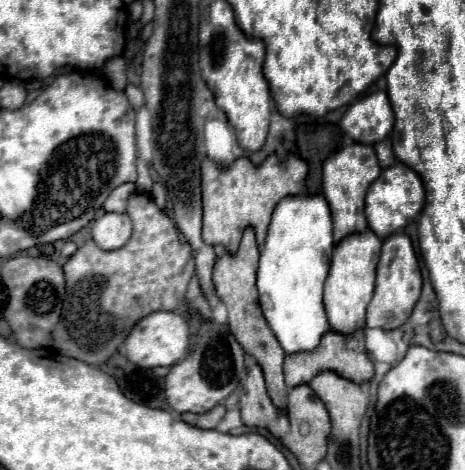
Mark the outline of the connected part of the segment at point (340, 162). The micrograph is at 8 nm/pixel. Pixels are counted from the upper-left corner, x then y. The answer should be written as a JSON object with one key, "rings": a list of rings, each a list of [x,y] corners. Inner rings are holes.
{"rings":[[[350,142],[342,146],[340,150],[332,152],[324,160],[324,180],[322,180],[322,194],[330,204],[332,220],[334,220],[334,240],[340,242],[342,236],[362,232],[366,228],[366,216],[364,216],[364,196],[368,192],[368,186],[376,176],[380,176],[380,164],[374,152],[374,146],[370,144],[358,144]]]}

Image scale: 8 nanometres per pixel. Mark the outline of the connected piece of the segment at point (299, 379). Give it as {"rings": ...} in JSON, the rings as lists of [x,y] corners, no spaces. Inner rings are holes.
{"rings":[[[328,330],[318,348],[310,350],[310,352],[296,352],[296,354],[286,354],[284,360],[284,376],[286,376],[286,384],[290,388],[298,386],[298,384],[308,384],[312,380],[312,376],[316,376],[316,372],[322,370],[334,370],[344,378],[350,378],[352,382],[368,382],[374,376],[374,368],[372,368],[372,360],[368,358],[368,352],[364,348],[364,332],[358,330],[354,334],[338,334],[334,330]]]}

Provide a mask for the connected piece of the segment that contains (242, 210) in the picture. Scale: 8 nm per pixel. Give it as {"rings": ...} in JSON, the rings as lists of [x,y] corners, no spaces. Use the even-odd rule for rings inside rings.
{"rings":[[[270,154],[262,164],[254,164],[250,158],[242,156],[230,166],[218,166],[210,158],[200,160],[202,172],[202,236],[208,244],[220,244],[230,252],[236,252],[242,232],[246,226],[254,226],[258,244],[264,242],[266,230],[274,206],[290,194],[300,194],[308,164],[296,154]]]}

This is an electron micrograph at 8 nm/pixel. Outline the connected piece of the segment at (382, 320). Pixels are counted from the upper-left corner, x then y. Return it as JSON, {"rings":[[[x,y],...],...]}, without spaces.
{"rings":[[[406,234],[388,236],[382,244],[376,288],[374,288],[374,296],[368,304],[366,326],[368,328],[384,328],[384,330],[400,327],[408,320],[414,304],[418,302],[420,290],[422,290],[422,274],[420,274],[420,264],[414,254],[410,238]]]}

